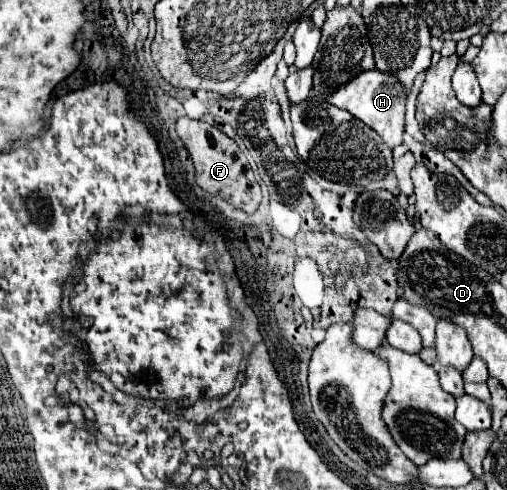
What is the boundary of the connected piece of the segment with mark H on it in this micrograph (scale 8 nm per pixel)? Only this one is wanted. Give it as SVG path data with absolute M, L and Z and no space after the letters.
M378 69L364 71L362 75L358 75L358 79L346 83L346 87L338 87L338 91L334 91L334 97L330 95L330 103L352 113L356 119L364 121L370 129L382 135L386 147L394 149L402 143L406 91L402 91L402 85L396 79L390 79L390 75L382 75Z

